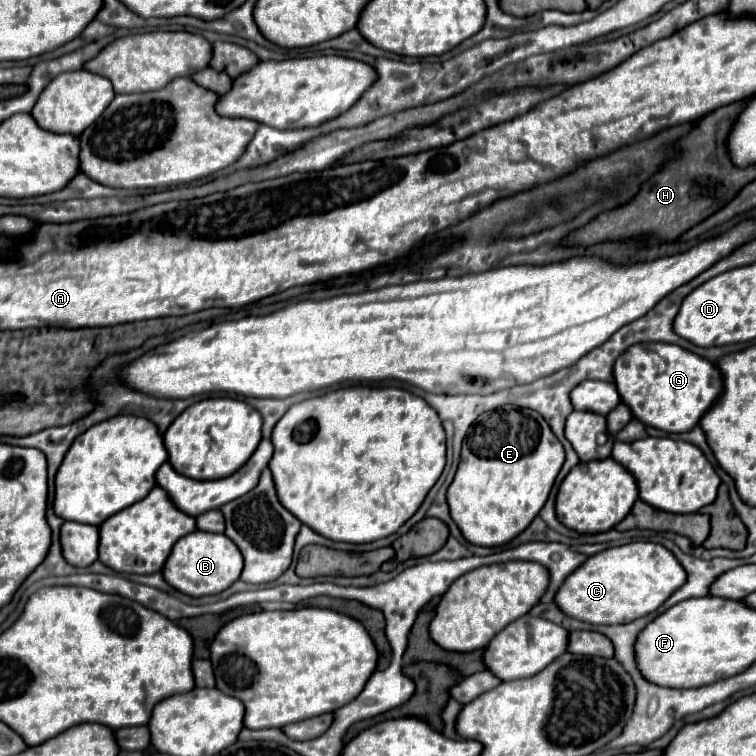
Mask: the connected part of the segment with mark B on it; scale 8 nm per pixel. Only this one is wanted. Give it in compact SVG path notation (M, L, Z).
M193 531L175 543L163 567L163 577L177 591L191 597L203 597L225 591L239 579L241 569L243 569L243 557L239 553L239 547L227 535Z

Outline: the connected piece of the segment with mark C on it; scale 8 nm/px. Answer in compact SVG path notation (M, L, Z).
M637 541L621 547L609 547L601 553L591 555L589 563L583 563L581 567L577 567L577 571L573 571L573 575L569 575L569 579L565 579L565 583L561 585L561 591L555 597L555 603L567 617L573 617L591 625L629 623L655 611L673 591L677 591L685 583L685 579L687 579L685 569L679 565L679 561L673 557L671 551L667 551L659 543Z

